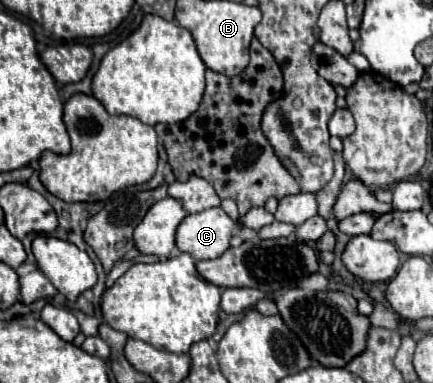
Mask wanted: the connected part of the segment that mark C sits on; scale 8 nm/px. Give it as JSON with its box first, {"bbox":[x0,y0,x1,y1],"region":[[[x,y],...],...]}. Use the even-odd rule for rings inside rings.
{"bbox":[175,208,235,260],"region":[[[223,208],[201,210],[199,214],[187,214],[177,226],[175,244],[181,252],[191,254],[195,260],[219,258],[233,236],[235,222]]]}

